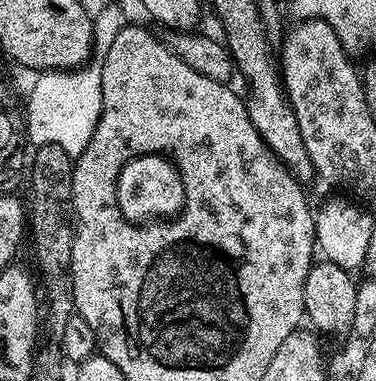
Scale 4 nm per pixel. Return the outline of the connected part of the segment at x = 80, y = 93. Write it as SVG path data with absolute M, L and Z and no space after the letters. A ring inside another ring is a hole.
M93 60L84 66L72 70L46 70L38 73L29 90L29 103L24 103L23 117L25 119L25 132L28 141L34 147L55 144L63 148L70 158L76 160L87 148L91 136L97 127L97 121L101 119L101 63Z

